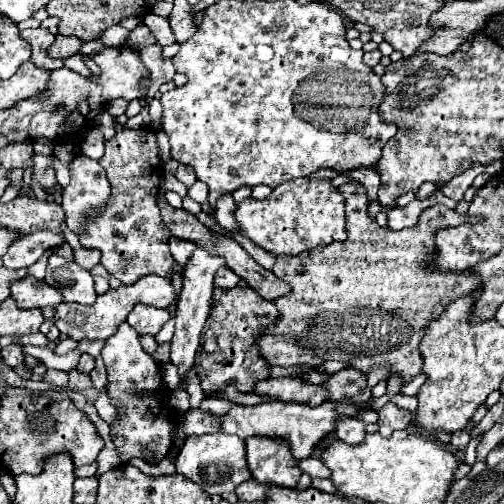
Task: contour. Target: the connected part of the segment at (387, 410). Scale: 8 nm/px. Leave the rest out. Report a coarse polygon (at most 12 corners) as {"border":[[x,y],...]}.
{"border":[[388,402],[378,412],[380,430],[390,436],[404,430],[412,414]]}

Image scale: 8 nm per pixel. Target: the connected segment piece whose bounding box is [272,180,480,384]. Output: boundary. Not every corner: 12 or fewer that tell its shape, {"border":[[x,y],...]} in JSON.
{"border":[[338,186],[348,238],[274,256],[272,334],[364,376],[422,372],[422,328],[480,280],[428,256],[444,204],[396,232]]}

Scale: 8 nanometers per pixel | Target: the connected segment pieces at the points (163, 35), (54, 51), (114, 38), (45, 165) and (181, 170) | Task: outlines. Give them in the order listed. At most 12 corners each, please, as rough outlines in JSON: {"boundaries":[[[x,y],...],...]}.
{"boundaries":[[[150,12],[144,24],[160,46],[176,42],[166,18]],[[56,34],[46,50],[50,58],[80,52],[80,40]],[[122,26],[104,30],[104,36],[96,38],[104,46],[122,46],[128,30]],[[32,156],[32,180],[56,186],[50,156]],[[178,166],[176,178],[188,188],[196,182],[190,166]]]}

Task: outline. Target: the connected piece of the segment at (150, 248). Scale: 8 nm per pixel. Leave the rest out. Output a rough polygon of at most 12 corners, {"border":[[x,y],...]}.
{"border":[[122,128],[100,158],[106,212],[80,242],[122,284],[182,272],[160,220],[152,128]]}

